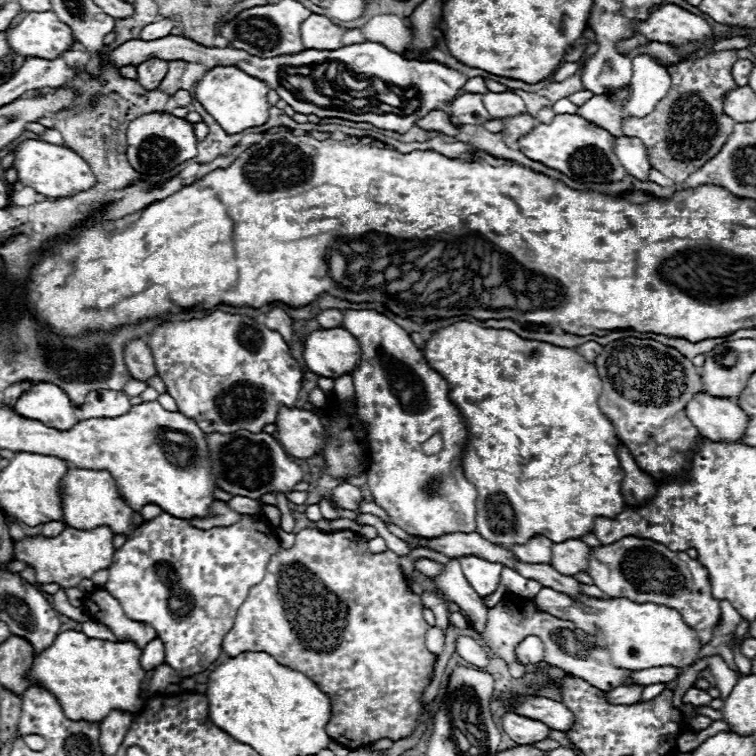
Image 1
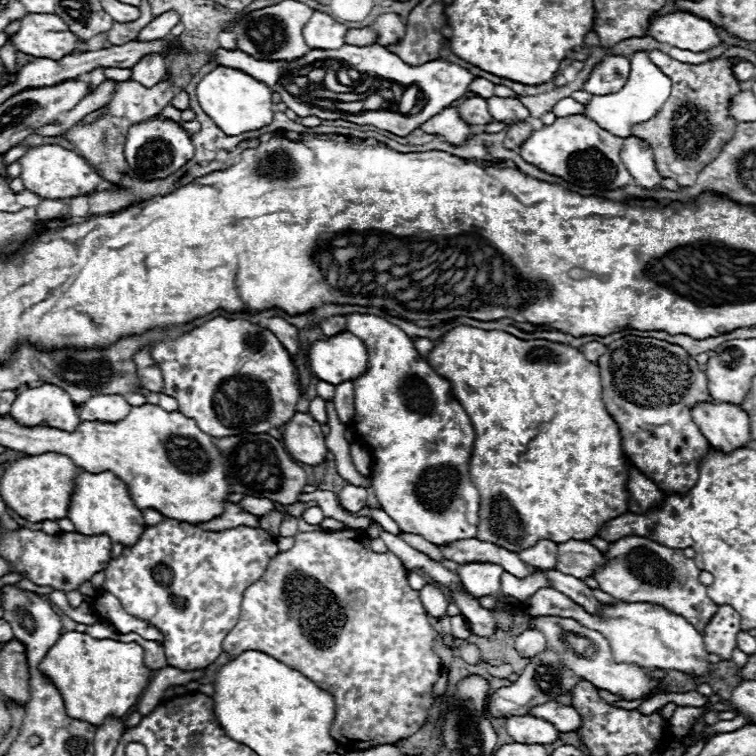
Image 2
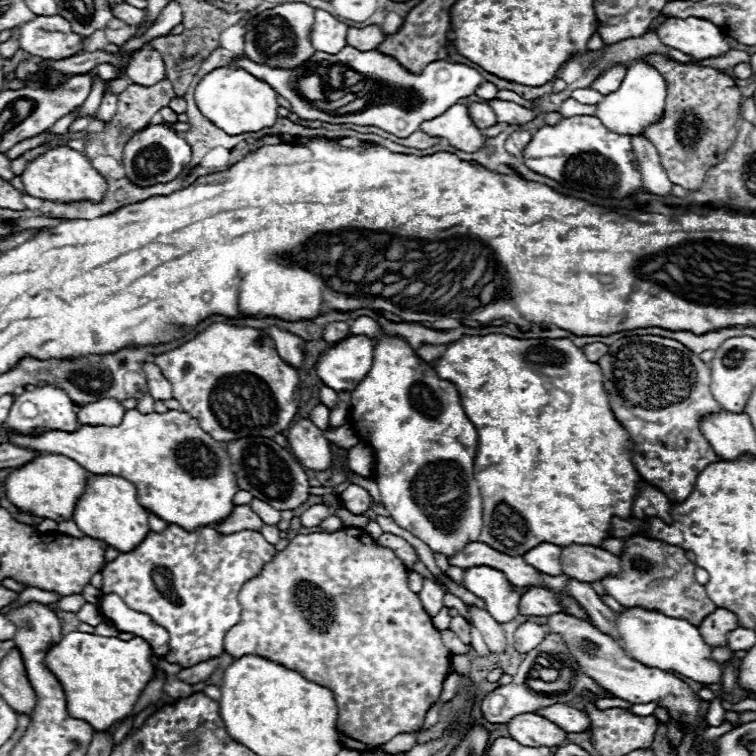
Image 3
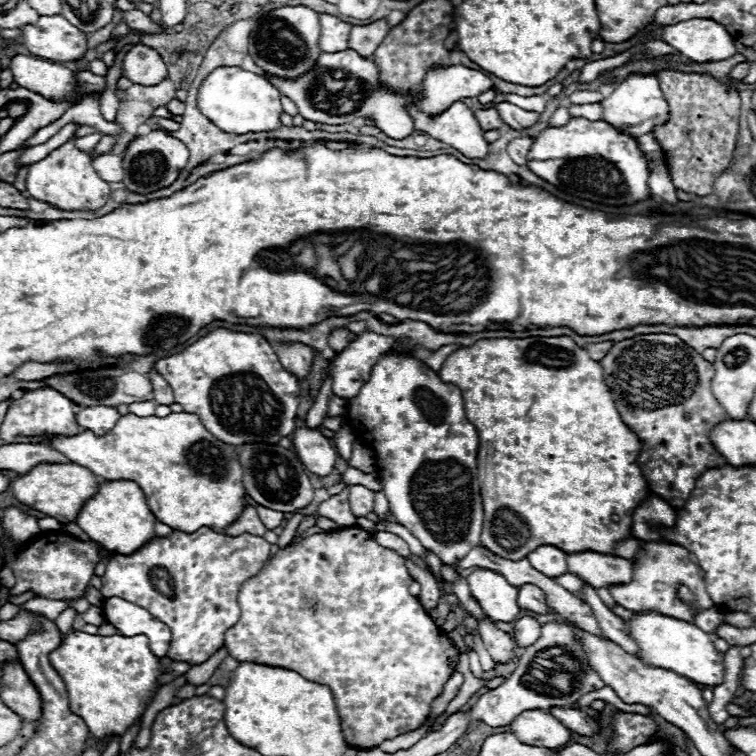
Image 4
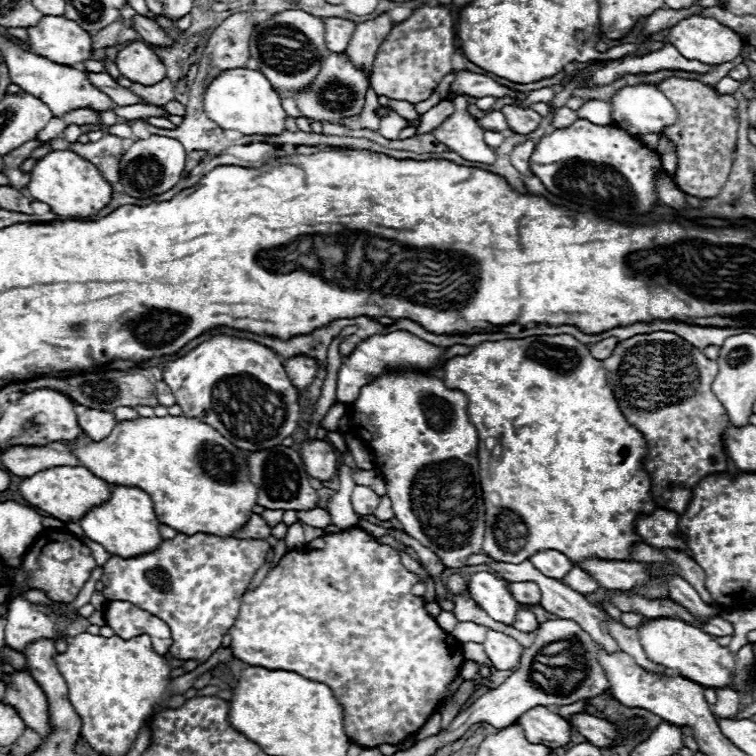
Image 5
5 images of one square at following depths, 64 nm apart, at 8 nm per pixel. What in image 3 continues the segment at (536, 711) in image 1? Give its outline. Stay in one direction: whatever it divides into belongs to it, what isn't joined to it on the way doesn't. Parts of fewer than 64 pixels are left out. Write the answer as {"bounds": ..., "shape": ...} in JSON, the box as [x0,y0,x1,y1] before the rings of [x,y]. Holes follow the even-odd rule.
{"bounds":[538,704,590,732],"shape":[[[554,704],[548,708],[540,708],[538,712],[542,716],[548,716],[548,720],[560,724],[560,728],[564,728],[566,732],[586,732],[590,728],[588,714],[582,710],[570,708],[566,704]]]}

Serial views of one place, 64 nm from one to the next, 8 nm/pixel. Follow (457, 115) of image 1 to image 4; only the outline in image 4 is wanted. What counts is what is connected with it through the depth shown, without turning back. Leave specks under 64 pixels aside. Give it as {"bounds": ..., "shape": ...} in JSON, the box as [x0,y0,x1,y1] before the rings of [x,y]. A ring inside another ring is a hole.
{"bounds":[474,108,504,130],"shape":[[[482,108],[482,110],[478,110],[474,116],[476,116],[478,124],[480,124],[484,130],[498,130],[498,128],[504,126],[504,122],[502,122],[500,114],[496,112],[496,108]]]}

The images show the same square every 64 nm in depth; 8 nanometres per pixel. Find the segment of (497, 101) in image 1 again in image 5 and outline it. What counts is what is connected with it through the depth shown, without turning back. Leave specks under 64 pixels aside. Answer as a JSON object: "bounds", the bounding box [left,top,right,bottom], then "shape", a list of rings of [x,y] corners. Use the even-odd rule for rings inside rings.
{"bounds":[502,106,542,134],"shape":[[[504,106],[502,112],[504,112],[506,120],[508,120],[510,130],[516,132],[516,134],[530,134],[542,122],[542,116],[538,112],[524,110],[524,108],[518,108],[518,106]]]}

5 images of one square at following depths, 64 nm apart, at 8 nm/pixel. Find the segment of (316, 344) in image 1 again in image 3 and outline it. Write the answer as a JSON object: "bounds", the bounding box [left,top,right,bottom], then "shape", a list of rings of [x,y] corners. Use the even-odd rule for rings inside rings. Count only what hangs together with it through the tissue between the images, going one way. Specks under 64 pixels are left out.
{"bounds":[316,336,376,392],"shape":[[[350,336],[320,356],[316,372],[336,392],[352,392],[370,372],[376,338]]]}

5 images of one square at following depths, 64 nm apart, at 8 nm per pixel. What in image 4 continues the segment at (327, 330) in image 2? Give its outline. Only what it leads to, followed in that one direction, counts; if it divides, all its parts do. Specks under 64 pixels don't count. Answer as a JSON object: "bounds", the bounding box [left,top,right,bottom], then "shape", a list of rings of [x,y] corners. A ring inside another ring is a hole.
{"bounds":[328,328,356,352],"shape":[[[340,328],[340,330],[334,330],[334,334],[330,336],[328,344],[330,344],[330,348],[334,352],[342,352],[348,346],[348,342],[352,342],[352,340],[356,340],[356,334],[348,332],[346,328]]]}

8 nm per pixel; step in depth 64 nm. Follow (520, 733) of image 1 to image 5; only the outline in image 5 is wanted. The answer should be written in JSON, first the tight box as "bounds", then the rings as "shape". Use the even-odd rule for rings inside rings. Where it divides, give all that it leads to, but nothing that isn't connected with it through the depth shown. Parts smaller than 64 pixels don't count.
{"bounds":[518,706,572,748],"shape":[[[536,706],[524,712],[518,722],[522,724],[524,736],[532,744],[544,744],[548,748],[560,748],[570,742],[572,726],[546,706]]]}

